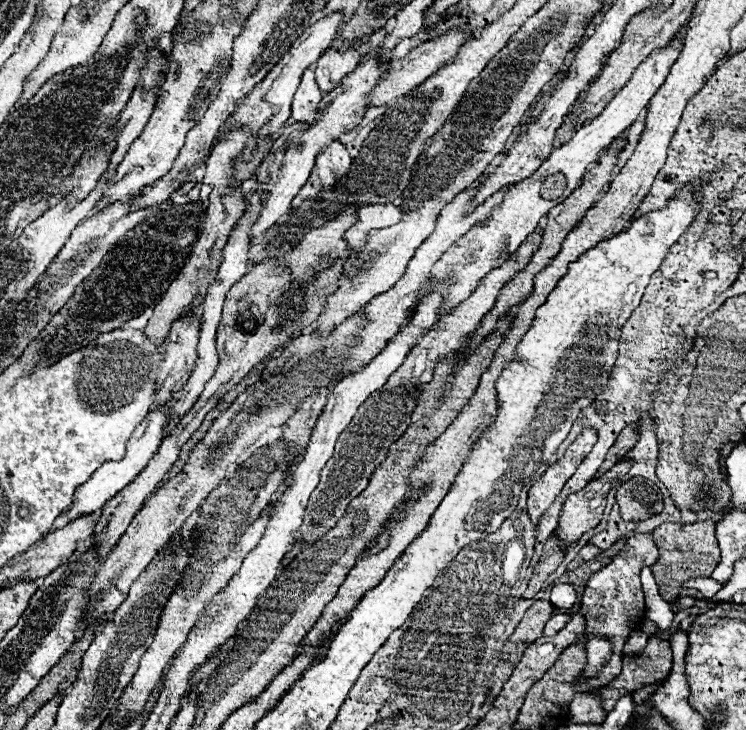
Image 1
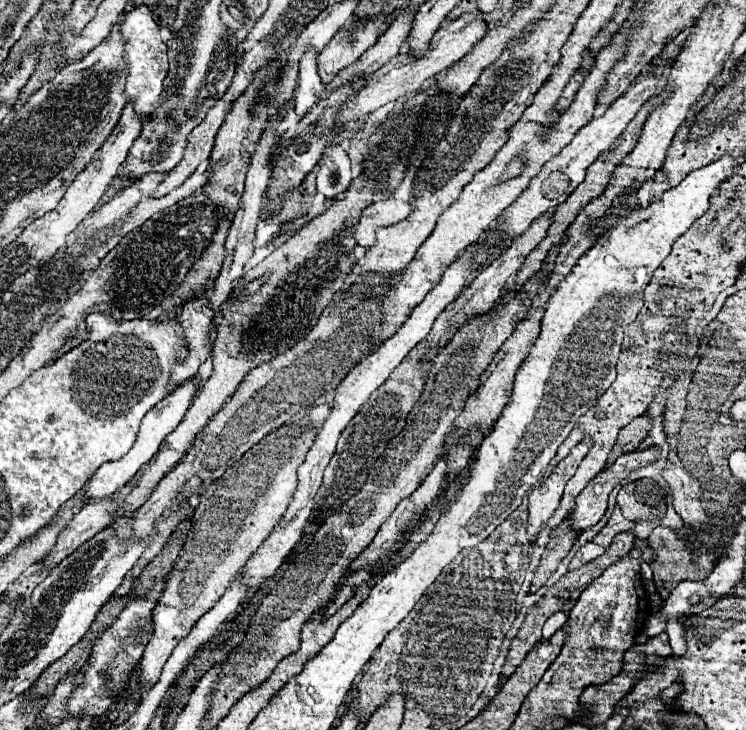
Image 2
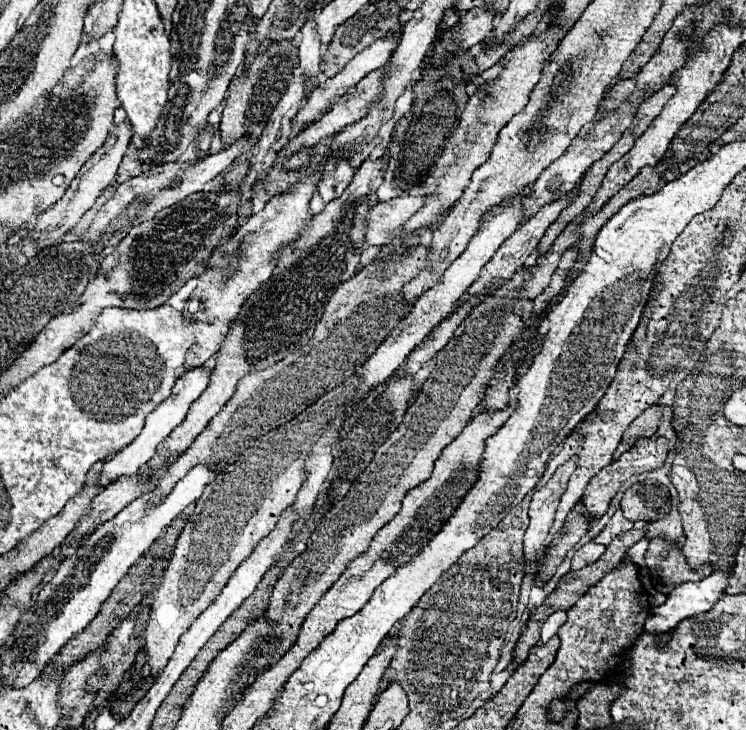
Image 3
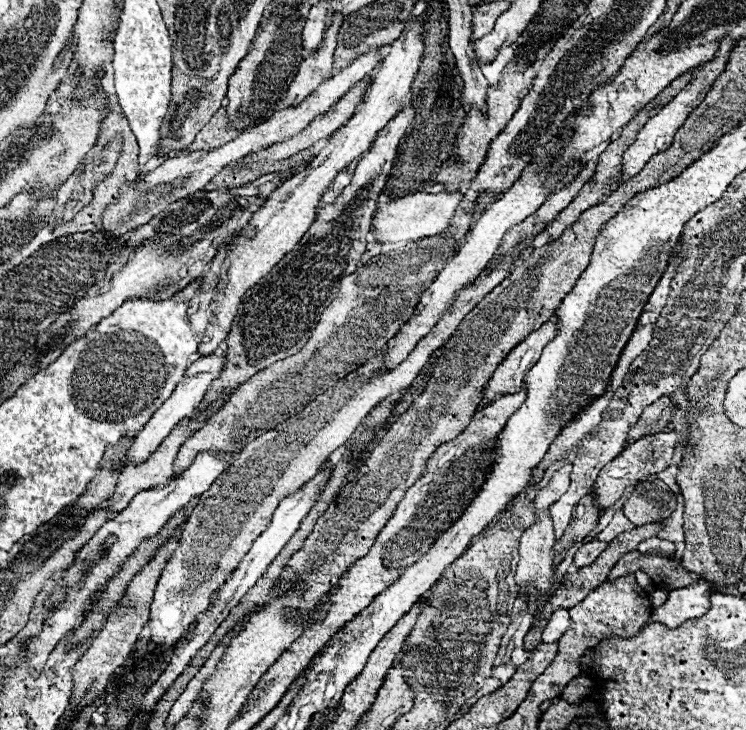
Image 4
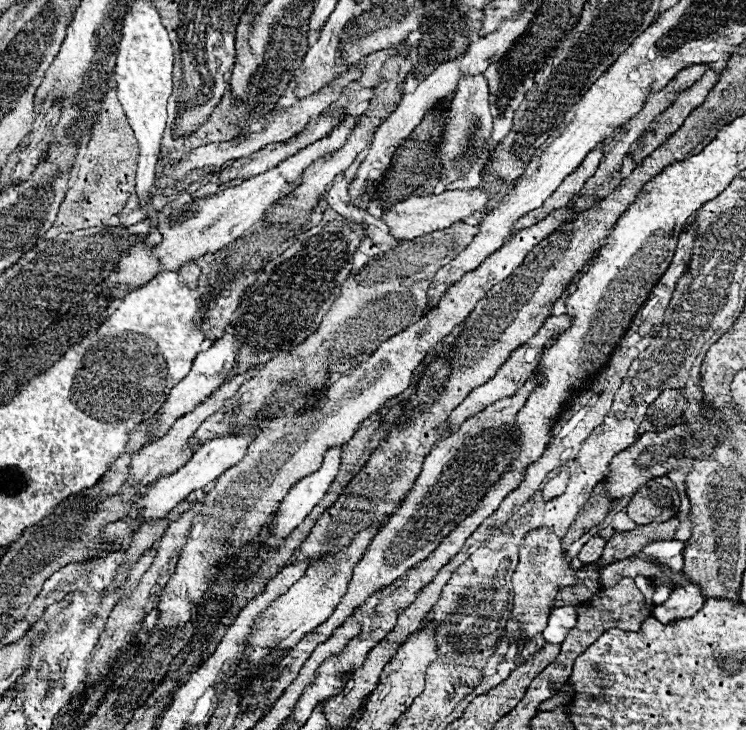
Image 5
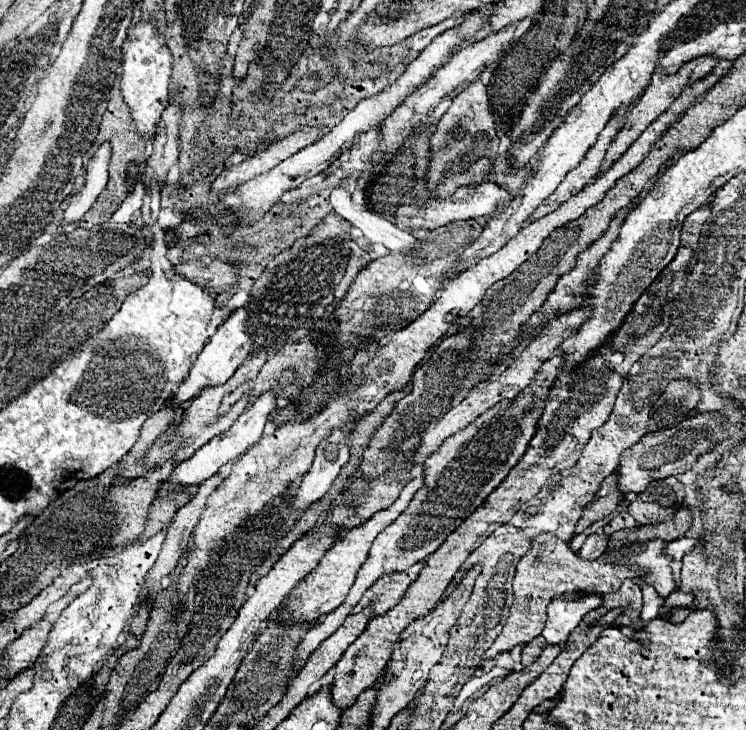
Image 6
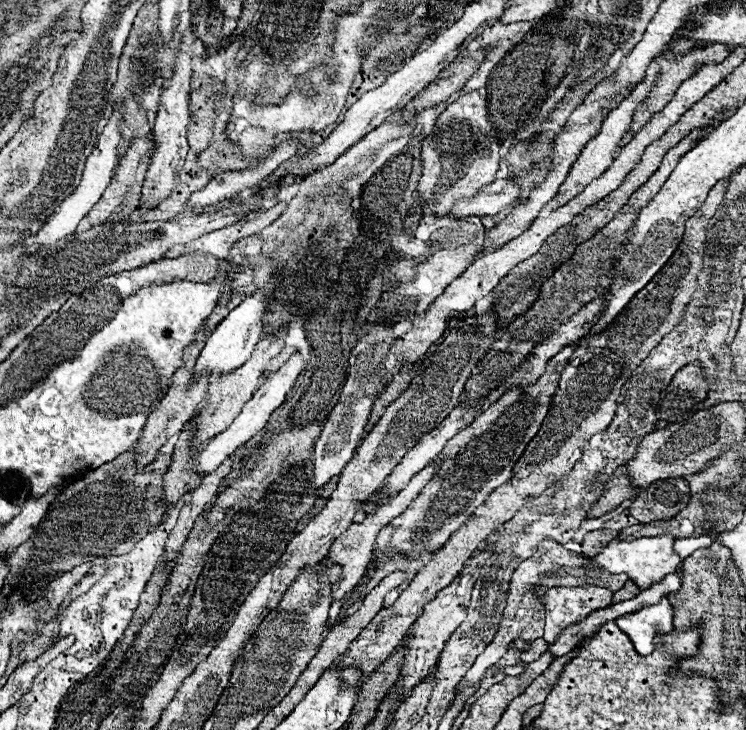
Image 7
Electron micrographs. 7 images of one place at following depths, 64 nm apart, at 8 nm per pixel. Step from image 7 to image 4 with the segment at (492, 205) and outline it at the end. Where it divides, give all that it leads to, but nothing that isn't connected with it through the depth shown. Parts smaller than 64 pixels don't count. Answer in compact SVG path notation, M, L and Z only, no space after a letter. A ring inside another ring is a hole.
M440 192L440 194L408 194L394 202L384 204L374 216L374 238L376 242L416 242L426 236L436 236L444 232L462 202L460 192Z

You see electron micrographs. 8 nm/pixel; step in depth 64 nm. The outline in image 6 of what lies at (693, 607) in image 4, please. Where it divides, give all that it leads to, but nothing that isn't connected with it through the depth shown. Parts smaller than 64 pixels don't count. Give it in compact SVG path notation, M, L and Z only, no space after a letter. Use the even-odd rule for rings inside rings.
M674 590L674 592L666 598L666 602L664 602L664 606L662 606L662 616L666 618L668 612L670 612L674 606L690 606L692 602L694 602L694 596L692 596L690 592Z

